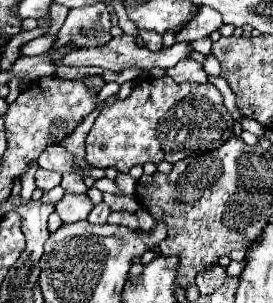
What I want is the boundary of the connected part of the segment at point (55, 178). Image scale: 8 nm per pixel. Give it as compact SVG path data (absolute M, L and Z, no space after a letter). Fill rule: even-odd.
M39 170L37 172L37 186L43 188L45 192L51 190L53 186L57 186L61 182L61 174L59 172L51 172L51 170Z

